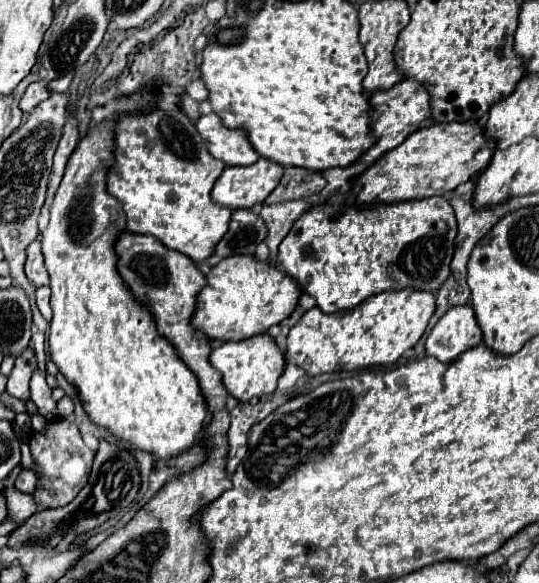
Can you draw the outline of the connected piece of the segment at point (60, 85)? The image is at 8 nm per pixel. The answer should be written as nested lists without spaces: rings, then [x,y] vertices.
[[[70,73],[70,75],[64,75],[64,77],[58,77],[58,79],[50,81],[50,83],[48,83],[50,93],[68,93],[68,87],[70,87],[72,77],[74,77],[74,73]]]

